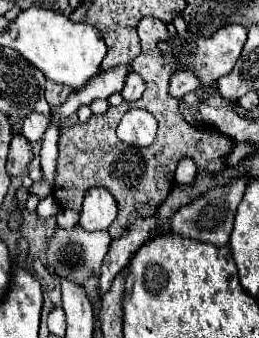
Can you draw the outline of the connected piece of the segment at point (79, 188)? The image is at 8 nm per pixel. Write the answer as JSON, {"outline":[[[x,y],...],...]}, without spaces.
{"outline":[[[148,16],[144,18],[144,22],[138,24],[138,36],[142,52],[134,58],[130,66],[136,74],[144,76],[148,88],[144,92],[144,98],[140,98],[132,106],[148,110],[158,120],[158,134],[154,144],[148,148],[130,148],[128,144],[116,138],[116,126],[126,112],[126,102],[120,106],[110,106],[104,114],[92,114],[86,122],[60,128],[58,138],[60,158],[58,158],[54,198],[64,210],[68,208],[80,212],[88,188],[102,186],[110,190],[110,194],[118,202],[118,218],[110,226],[112,238],[120,238],[124,230],[128,230],[128,224],[140,218],[148,218],[152,216],[152,212],[156,212],[158,204],[166,200],[166,194],[174,184],[174,170],[182,156],[192,158],[198,168],[208,168],[208,172],[216,172],[226,166],[224,158],[232,150],[232,140],[228,136],[222,136],[216,130],[214,136],[210,136],[206,128],[192,128],[178,116],[178,100],[168,94],[168,82],[172,70],[164,64],[156,48],[158,40],[166,40],[170,36],[166,24],[158,18]]]}

